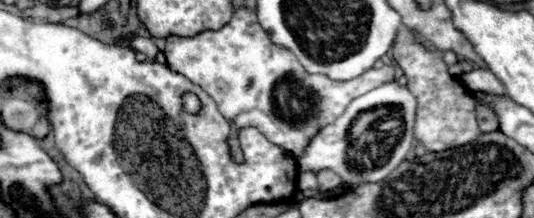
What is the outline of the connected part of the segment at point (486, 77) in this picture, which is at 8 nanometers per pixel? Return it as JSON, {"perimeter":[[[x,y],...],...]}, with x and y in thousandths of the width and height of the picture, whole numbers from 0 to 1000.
{"perimeter":[[[888,317],[880,335],[869,335],[869,344],[861,344],[861,372],[869,372],[869,390],[880,417],[906,417],[906,427],[918,427],[918,436],[944,436],[940,381],[914,317]]]}

